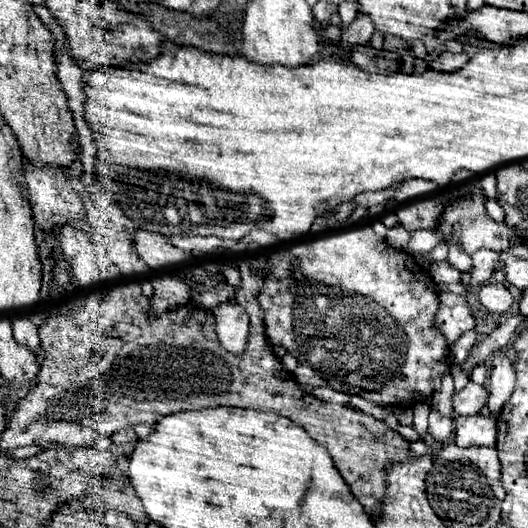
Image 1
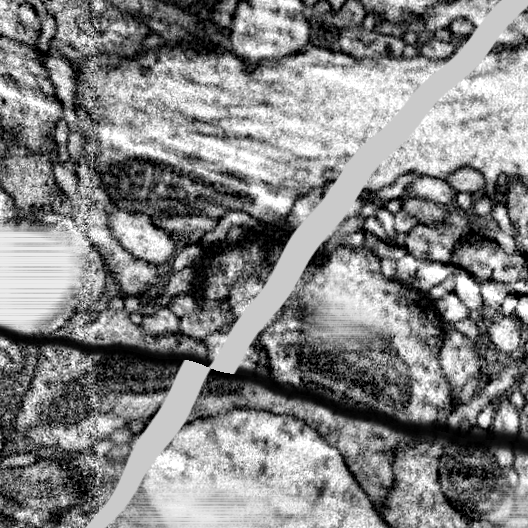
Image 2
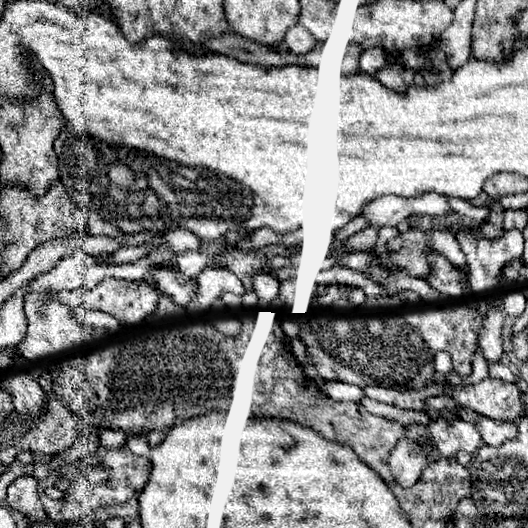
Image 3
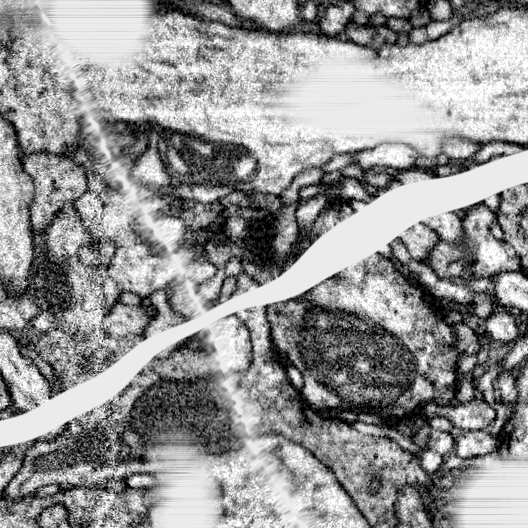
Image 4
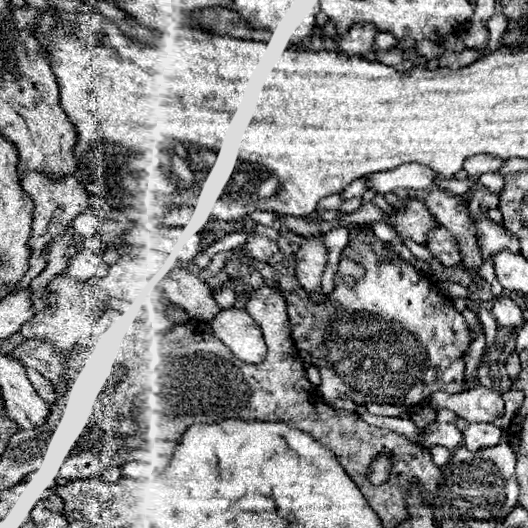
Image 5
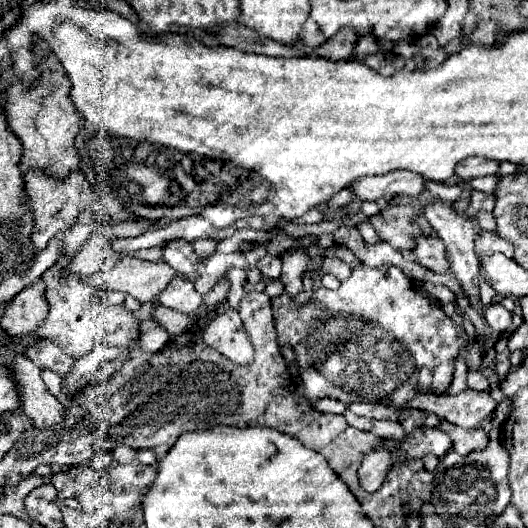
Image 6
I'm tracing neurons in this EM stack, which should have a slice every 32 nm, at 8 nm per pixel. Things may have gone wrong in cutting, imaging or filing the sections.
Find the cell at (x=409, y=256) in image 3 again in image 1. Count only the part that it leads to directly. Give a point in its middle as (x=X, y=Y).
(x=415, y=213)

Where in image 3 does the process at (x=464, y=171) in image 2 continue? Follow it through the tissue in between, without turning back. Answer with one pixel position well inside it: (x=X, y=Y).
(x=506, y=185)

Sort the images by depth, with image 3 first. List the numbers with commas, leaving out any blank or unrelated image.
3, 6, 5, 4, 1, 2

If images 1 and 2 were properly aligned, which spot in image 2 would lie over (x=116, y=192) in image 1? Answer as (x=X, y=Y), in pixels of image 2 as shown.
(x=100, y=180)

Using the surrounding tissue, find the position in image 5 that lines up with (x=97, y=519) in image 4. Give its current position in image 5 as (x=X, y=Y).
(x=93, y=510)

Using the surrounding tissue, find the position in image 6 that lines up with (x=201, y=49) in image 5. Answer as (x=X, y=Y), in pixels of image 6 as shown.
(x=206, y=61)

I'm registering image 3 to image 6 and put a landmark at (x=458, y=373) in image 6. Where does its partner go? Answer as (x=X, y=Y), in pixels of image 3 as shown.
(x=477, y=359)

